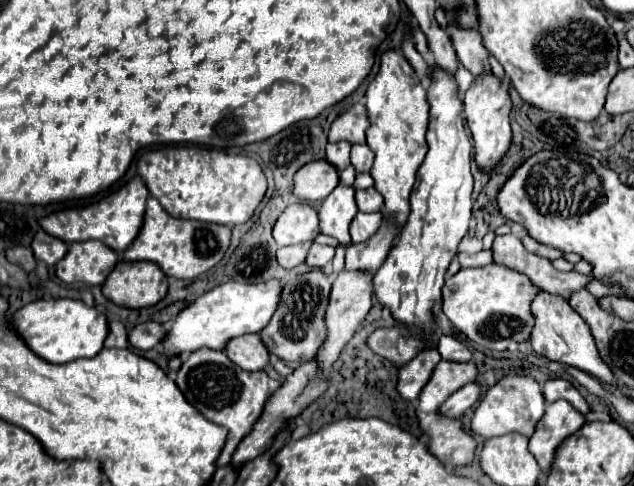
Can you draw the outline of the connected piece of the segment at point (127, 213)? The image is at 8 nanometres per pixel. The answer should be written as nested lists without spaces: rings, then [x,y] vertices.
[[[132,178],[128,184],[124,184],[120,190],[104,196],[102,200],[82,206],[82,208],[70,208],[70,210],[60,210],[54,212],[46,218],[40,220],[40,226],[60,238],[66,244],[72,242],[84,242],[84,240],[100,240],[104,242],[108,248],[112,248],[116,254],[122,254],[132,240],[138,236],[140,228],[142,228],[142,218],[144,218],[144,210],[146,210],[146,200],[148,200],[150,192],[144,186],[142,178]]]

